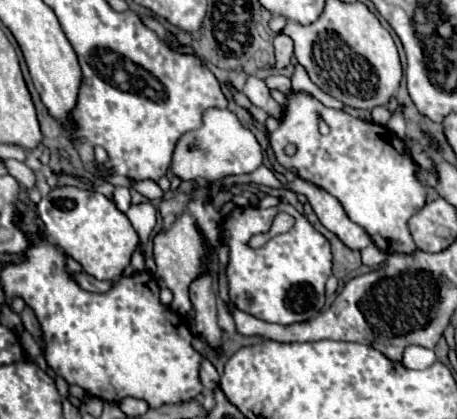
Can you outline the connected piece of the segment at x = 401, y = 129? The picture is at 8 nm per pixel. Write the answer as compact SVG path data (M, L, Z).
M398 108L398 112L390 118L390 130L392 130L398 138L404 138L406 122L404 122L404 116L402 116L402 110L400 110L400 108Z

